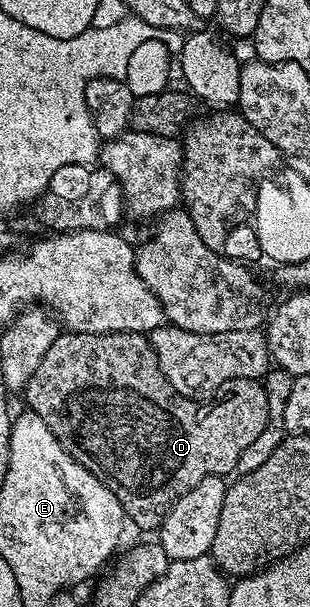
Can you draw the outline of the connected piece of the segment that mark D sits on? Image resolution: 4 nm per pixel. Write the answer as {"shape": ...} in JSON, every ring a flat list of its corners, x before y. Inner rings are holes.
{"shape":[[79,331,59,333,56,341,52,341,48,353,44,353,44,361,40,361,36,373,32,373,32,377,27,381,24,398,26,398,25,406,29,410,35,411,44,421,44,425,48,425,48,429,52,429,52,433,62,442,67,453,77,463,84,465,84,469,88,469,88,473,92,473,101,483,108,485,108,489,112,489,112,493,116,493,116,501,120,501,123,516,129,522,131,519,140,530,150,531,150,533,157,532,174,502,180,497,184,497,184,493,188,493,188,489,192,489,192,485,204,481,204,477,209,475,229,476,228,473,231,474,235,470,240,453,244,450,251,450,254,447,253,443,268,431,268,397,265,386,259,380,233,379,220,385,217,391,213,392,212,397,205,401,178,395,172,389,172,385,168,385,168,381,156,361,156,353,152,349,149,338,141,331,109,331,103,335,80,333]]}

